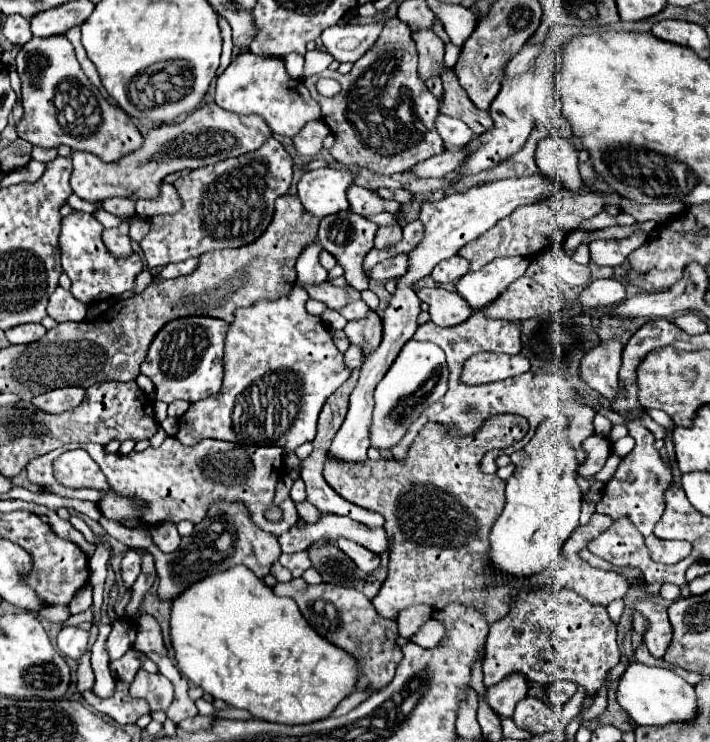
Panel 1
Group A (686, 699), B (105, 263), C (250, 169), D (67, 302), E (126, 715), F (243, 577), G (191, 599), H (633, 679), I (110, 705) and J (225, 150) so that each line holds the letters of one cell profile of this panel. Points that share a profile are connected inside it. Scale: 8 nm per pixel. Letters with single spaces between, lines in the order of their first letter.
A H
B
C
D
E I
F G
J

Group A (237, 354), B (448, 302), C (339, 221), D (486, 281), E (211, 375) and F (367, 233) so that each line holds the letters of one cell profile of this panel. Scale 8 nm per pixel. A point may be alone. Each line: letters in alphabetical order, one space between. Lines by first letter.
A
B
C F
D
E

